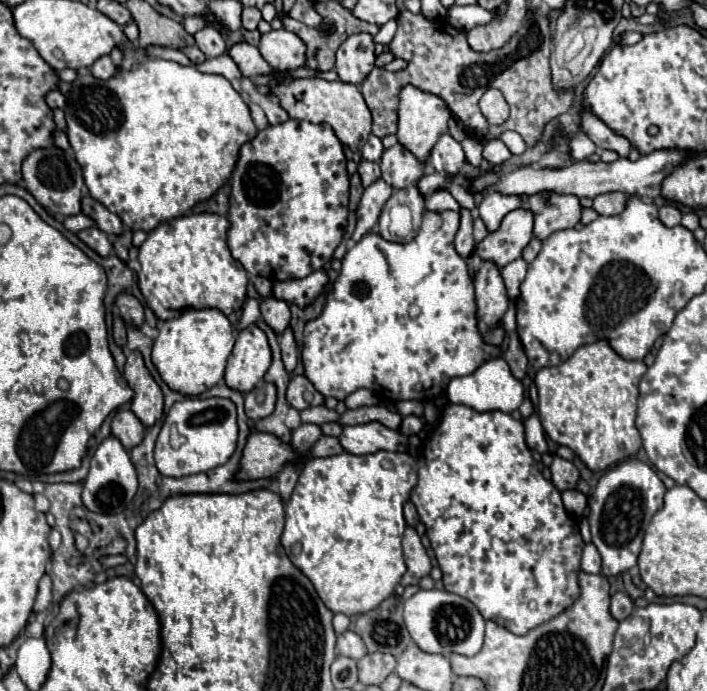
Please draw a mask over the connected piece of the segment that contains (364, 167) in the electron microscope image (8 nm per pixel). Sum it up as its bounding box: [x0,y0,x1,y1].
[358,161,380,187]

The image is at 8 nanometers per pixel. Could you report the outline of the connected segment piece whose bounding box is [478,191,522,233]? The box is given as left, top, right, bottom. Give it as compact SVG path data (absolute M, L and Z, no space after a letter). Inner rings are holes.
M488 191L478 205L478 212L486 229L494 233L494 229L498 229L498 225L502 223L504 215L521 207L521 204L521 197L517 195L502 195L497 191Z

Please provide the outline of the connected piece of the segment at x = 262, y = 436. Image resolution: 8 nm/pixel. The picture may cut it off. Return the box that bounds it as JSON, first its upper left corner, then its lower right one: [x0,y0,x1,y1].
[234,433,294,479]

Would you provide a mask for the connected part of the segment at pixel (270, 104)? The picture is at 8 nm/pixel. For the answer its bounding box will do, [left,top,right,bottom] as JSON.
[242,79,290,125]

